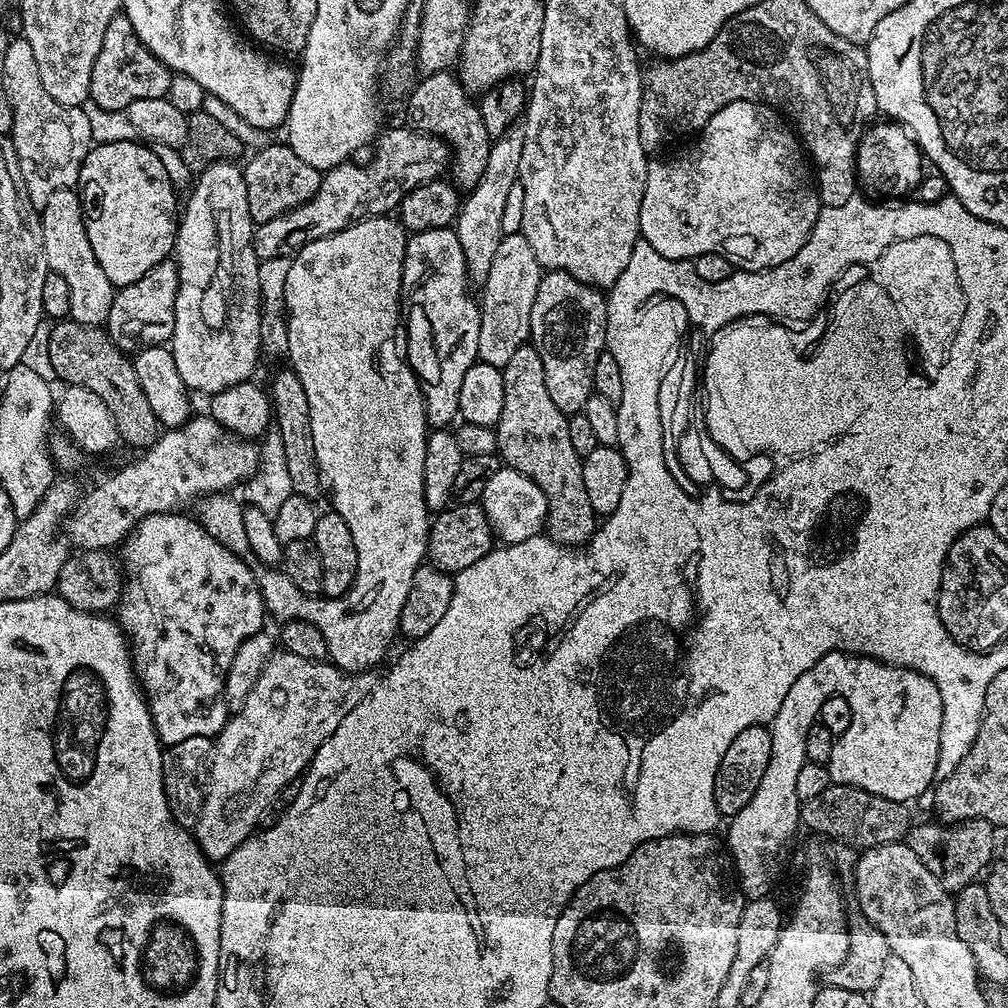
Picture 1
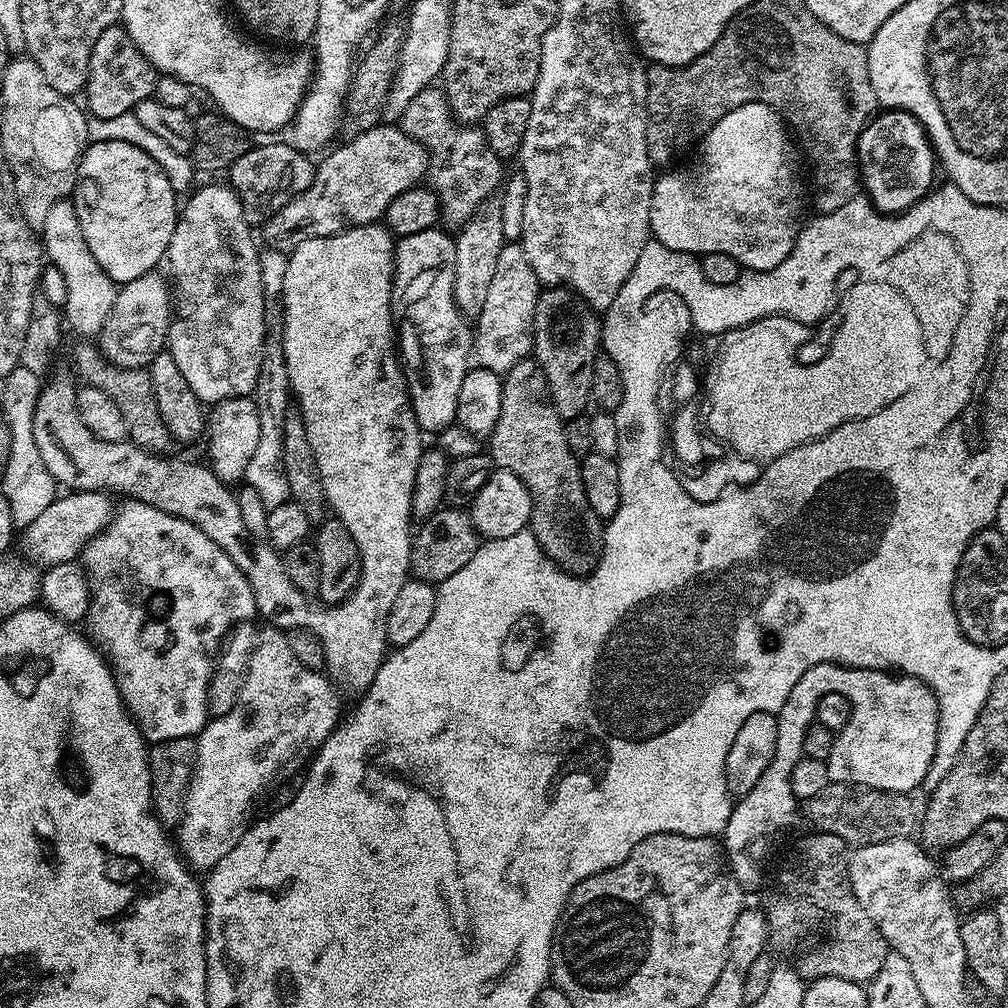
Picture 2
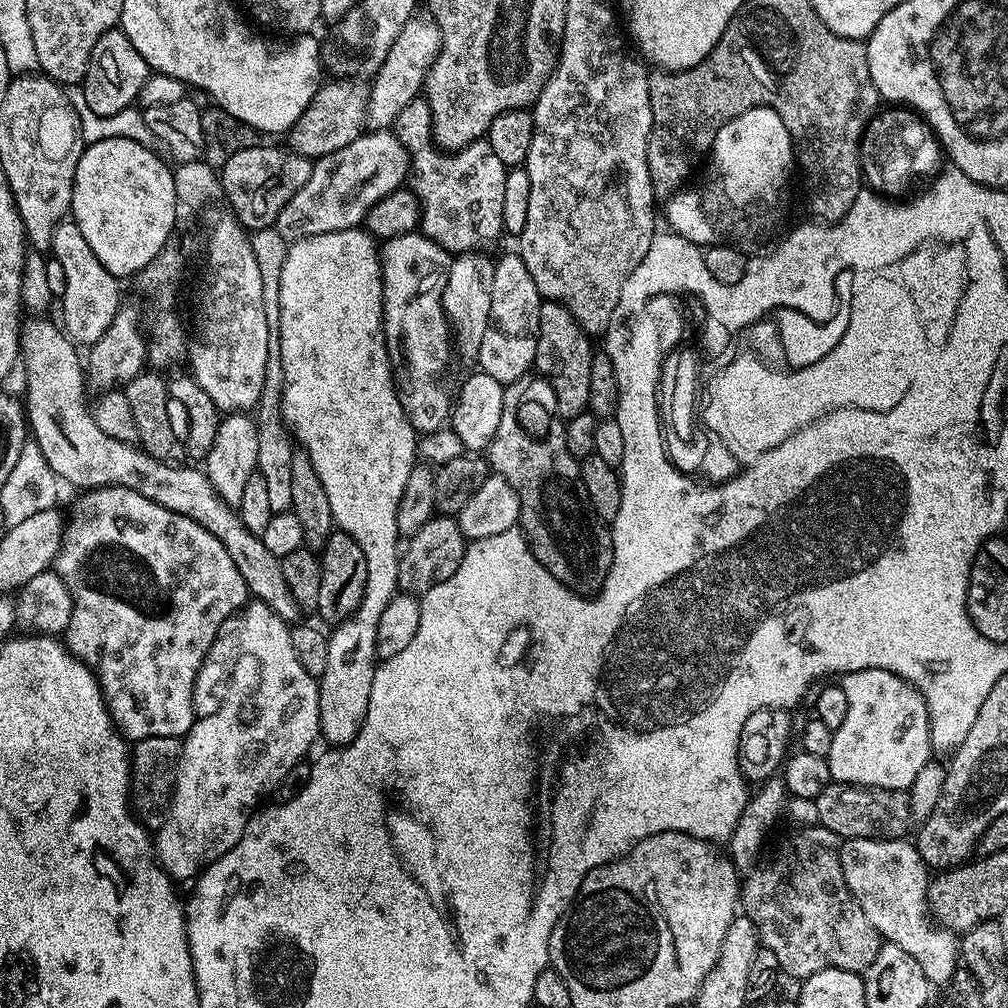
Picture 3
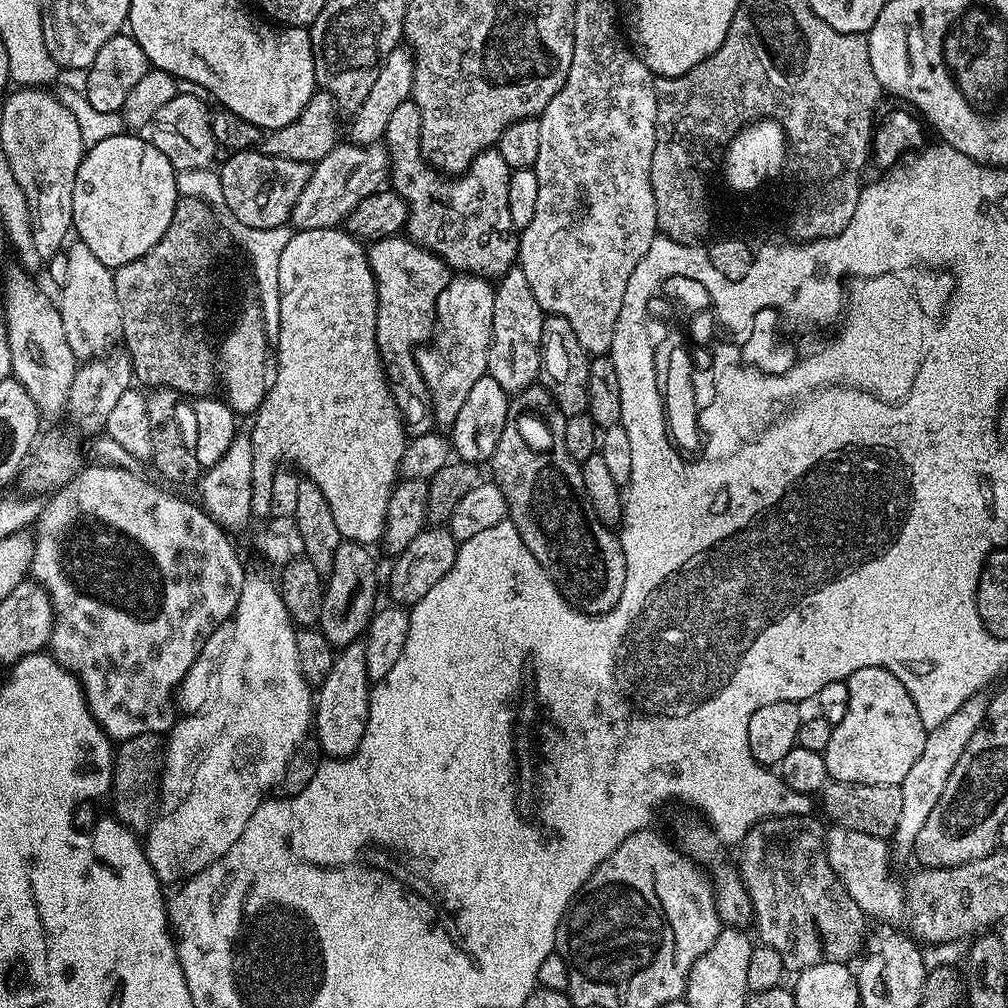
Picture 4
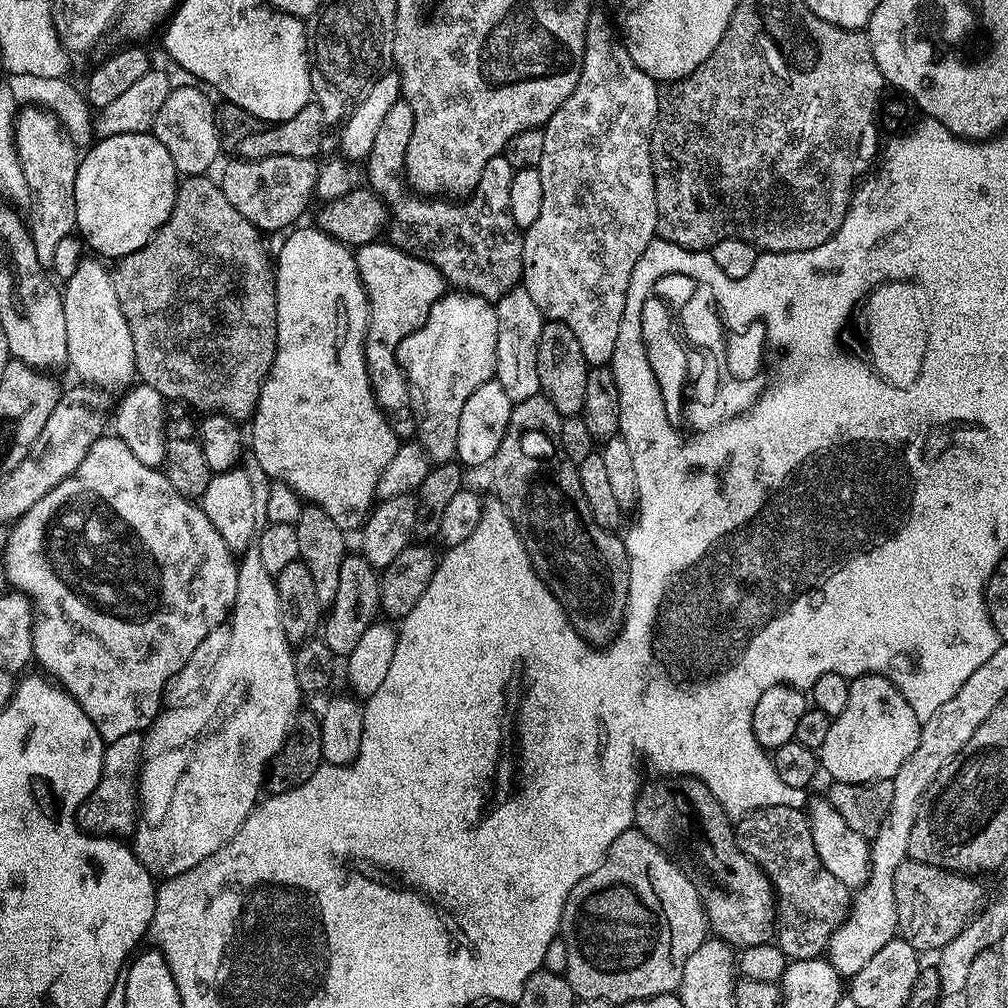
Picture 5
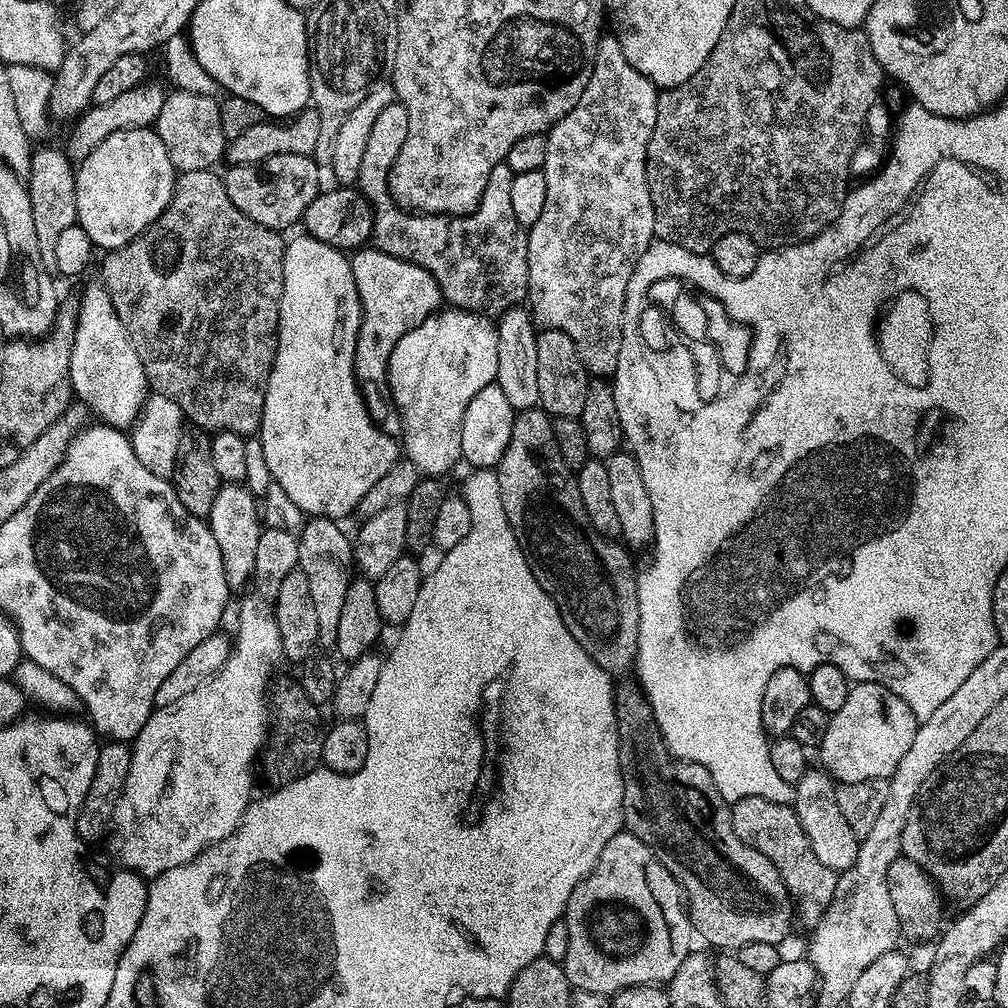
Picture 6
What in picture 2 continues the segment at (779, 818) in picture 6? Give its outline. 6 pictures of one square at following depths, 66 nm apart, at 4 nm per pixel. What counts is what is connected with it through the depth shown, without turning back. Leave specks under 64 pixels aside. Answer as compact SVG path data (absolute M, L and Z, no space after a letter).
M813 831L811 835L801 842L800 849L793 854L792 865L781 870L776 889L768 896L768 905L763 905L771 947L788 952L798 947L800 940L807 938L808 931L819 920L828 919L832 937L828 944L810 949L801 958L798 963L800 975L805 978L846 978L846 982L867 985L874 974L882 970L882 962L886 962L890 951L888 943L874 922L870 922L858 898L854 898L848 873L849 845L844 844L842 838L834 838L834 834Z

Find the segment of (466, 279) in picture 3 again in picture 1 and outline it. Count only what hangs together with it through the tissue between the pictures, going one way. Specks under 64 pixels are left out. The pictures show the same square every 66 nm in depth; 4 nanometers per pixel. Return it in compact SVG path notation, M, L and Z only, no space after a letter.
M514 126L506 130L506 134L495 137L492 141L490 158L486 158L484 177L463 197L460 213L456 215L454 231L458 234L458 242L462 242L462 254L466 258L466 270L469 281L473 285L483 286L490 274L490 266L494 266L494 253L498 251L498 242L502 242L502 210L506 206L506 198L510 190L520 179L520 163L522 162L522 142L524 129Z

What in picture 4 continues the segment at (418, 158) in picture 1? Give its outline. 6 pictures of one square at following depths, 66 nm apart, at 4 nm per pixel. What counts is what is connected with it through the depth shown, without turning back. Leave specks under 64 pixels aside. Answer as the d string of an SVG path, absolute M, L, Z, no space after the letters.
M337 143L336 148L312 168L306 190L302 190L298 202L294 202L291 227L301 232L343 225L362 198L370 198L370 194L381 191L389 180L387 148L380 144Z

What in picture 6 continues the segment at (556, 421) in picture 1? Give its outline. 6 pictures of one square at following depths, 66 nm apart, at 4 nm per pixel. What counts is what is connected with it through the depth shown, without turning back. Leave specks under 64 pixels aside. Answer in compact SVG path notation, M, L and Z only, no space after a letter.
M539 406L516 413L510 446L506 446L506 454L502 454L494 469L498 490L502 494L502 510L506 510L514 538L518 538L534 578L538 578L542 590L546 590L548 597L558 606L570 634L574 634L582 650L586 650L598 667L613 673L620 672L636 658L636 643L640 633L636 593L638 568L632 565L633 553L623 543L598 534L598 530L594 530L589 522L586 506L582 506L582 494L578 490L575 471L562 462L562 454L556 449L552 421L553 417Z

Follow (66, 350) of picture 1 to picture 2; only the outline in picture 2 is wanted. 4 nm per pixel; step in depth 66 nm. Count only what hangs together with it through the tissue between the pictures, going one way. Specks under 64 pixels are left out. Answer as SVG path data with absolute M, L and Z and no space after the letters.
M80 342L72 352L72 364L78 375L84 379L85 385L100 388L118 406L122 412L122 422L126 422L128 440L153 454L167 453L167 448L174 444L166 422L162 422L162 414L158 414L158 402L154 402L154 390L150 386L147 371L142 368L123 368L114 366L100 355L99 347L92 342Z

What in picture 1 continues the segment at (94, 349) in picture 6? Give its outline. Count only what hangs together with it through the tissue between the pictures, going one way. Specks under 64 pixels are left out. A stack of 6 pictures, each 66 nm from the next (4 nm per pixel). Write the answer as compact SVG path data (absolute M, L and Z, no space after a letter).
M76 188L54 190L46 206L39 209L42 222L42 246L46 246L46 262L48 270L54 274L62 274L70 285L70 317L83 324L103 325L110 314L112 299L117 289L106 278L102 266L98 266L98 258L94 258L94 249L90 246L90 238L86 238L84 225L84 208L80 204L80 193Z

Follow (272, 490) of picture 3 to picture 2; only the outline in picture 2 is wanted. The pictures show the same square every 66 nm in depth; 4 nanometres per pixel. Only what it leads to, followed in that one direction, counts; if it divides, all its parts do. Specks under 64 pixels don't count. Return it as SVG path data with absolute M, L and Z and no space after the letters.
M261 251L260 269L262 270L262 290L264 291L264 345L262 346L262 362L258 366L258 382L254 399L258 406L258 446L250 462L246 462L246 484L256 491L258 499L264 503L265 509L282 506L290 497L288 483L282 462L282 430L285 416L290 408L290 389L288 387L288 371L286 370L286 354L284 353L284 283L286 282L286 266L288 256L282 252Z

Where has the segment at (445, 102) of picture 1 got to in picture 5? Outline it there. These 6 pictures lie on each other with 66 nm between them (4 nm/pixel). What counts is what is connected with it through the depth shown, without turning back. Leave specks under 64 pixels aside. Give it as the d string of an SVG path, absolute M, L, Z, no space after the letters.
M401 98L386 113L366 161L367 187L379 194L388 207L387 243L412 256L429 260L453 289L493 302L499 300L521 283L524 274L524 232L510 214L510 182L514 171L510 162L506 162L502 154L490 158L490 162L486 162L486 168L482 170L482 176L478 178L476 189L459 202L452 198L421 196L409 188L404 178L406 146L410 142L410 134L414 134L414 110L410 110L408 103Z

